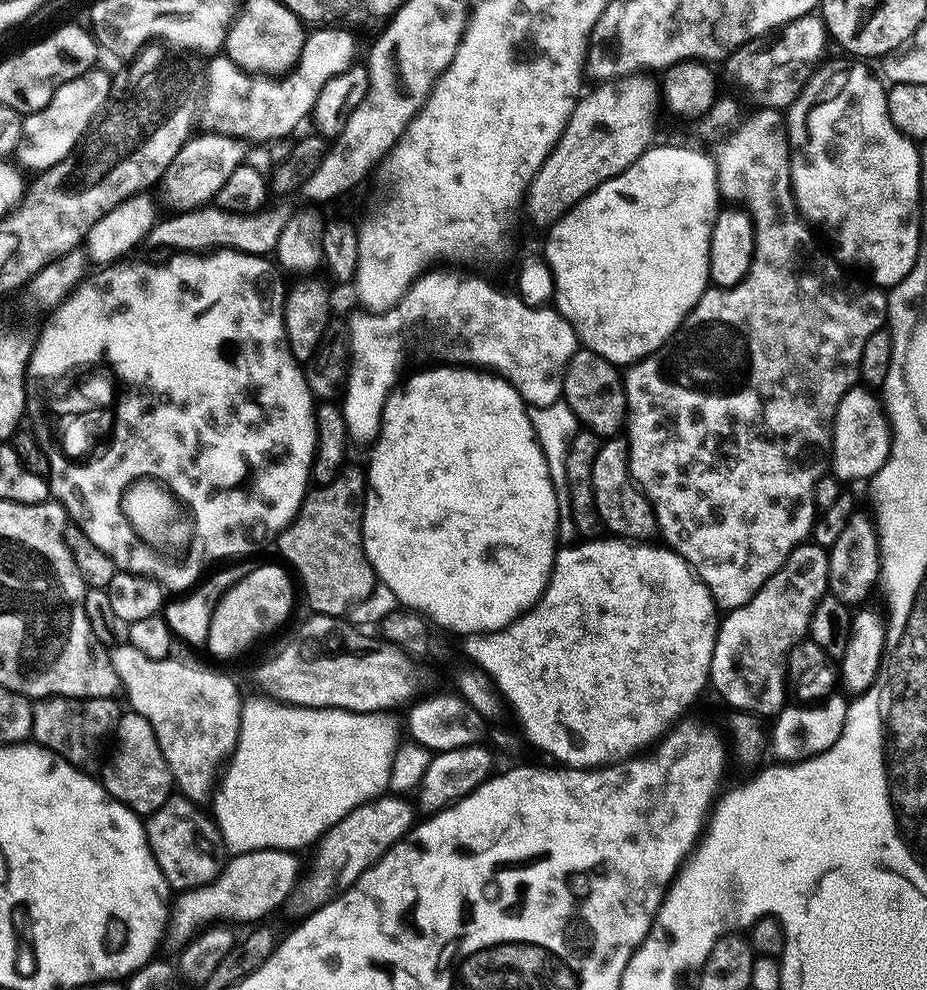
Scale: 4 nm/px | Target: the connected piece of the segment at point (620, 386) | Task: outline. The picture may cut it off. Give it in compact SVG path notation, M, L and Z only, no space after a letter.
M583 346L577 347L564 371L562 399L574 410L577 421L587 431L601 438L611 438L625 427L628 415L628 396L624 392L624 376L621 369Z

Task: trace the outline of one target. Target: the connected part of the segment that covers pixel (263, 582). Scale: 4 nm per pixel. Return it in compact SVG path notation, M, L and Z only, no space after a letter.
M277 564L253 567L252 572L232 585L218 602L210 618L210 634L206 645L207 651L212 651L218 659L228 660L231 656L242 655L255 640L270 635L275 628L280 628L287 622L288 615L292 612L294 580Z

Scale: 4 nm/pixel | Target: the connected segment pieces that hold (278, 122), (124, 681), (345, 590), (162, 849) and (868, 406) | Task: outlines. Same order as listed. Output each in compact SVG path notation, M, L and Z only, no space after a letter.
M320 26L307 33L295 68L283 78L245 72L227 54L216 54L206 64L206 87L202 97L212 111L212 124L221 136L234 136L245 142L271 142L291 137L303 120L309 119L322 86L330 78L353 67L356 44L344 26Z
M127 642L113 647L110 655L120 688L128 695L127 707L142 714L142 718L154 726L158 746L162 746L175 787L209 784L215 789L218 773L231 757L236 739L240 736L242 695L236 689L235 682L220 672L195 668L177 658L146 658L142 650L134 650Z
M351 466L345 467L329 484L313 487L301 502L298 514L278 534L280 552L285 560L283 563L294 573L299 587L300 584L304 587L304 596L308 599L313 613L321 616L343 617L351 613L353 606L365 600L376 589L378 583L376 572L368 560L368 555L364 553L362 522L365 495L365 473L361 469L359 472Z
M173 794L168 801L147 817L144 832L148 835L148 845L162 870L169 889L183 894L193 888L201 888L212 883L220 875L220 869L226 863L226 845L215 819L204 813L203 807L197 806L185 796Z
M864 386L851 388L842 402L838 402L836 417L832 423L832 451L830 472L842 482L848 480L871 481L888 460L892 449L892 434L881 397Z

